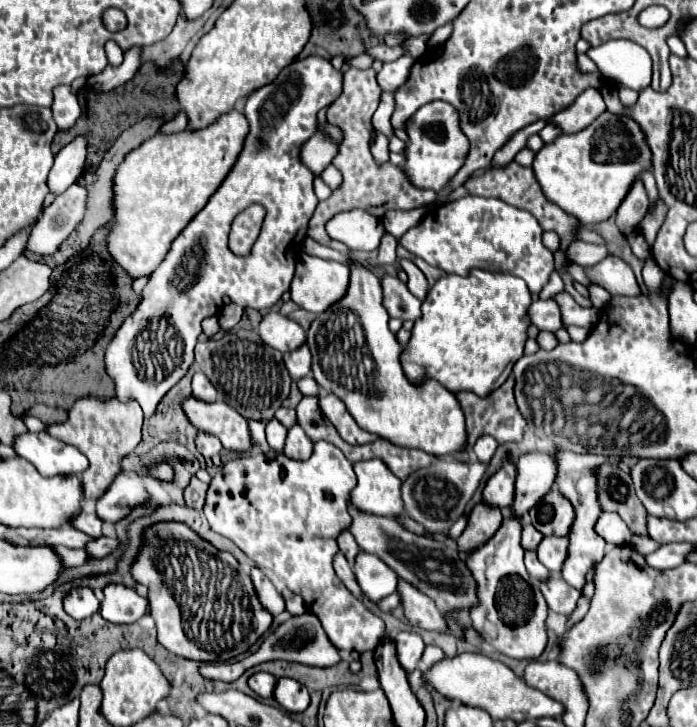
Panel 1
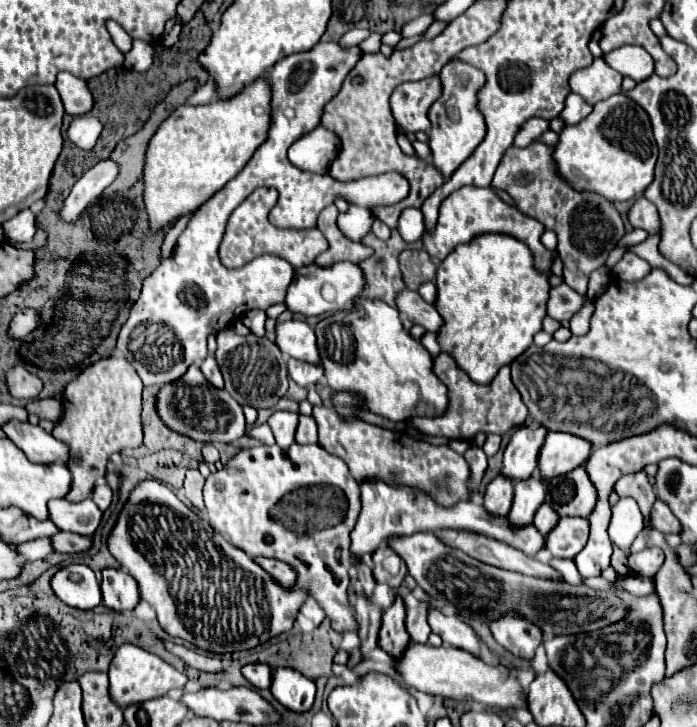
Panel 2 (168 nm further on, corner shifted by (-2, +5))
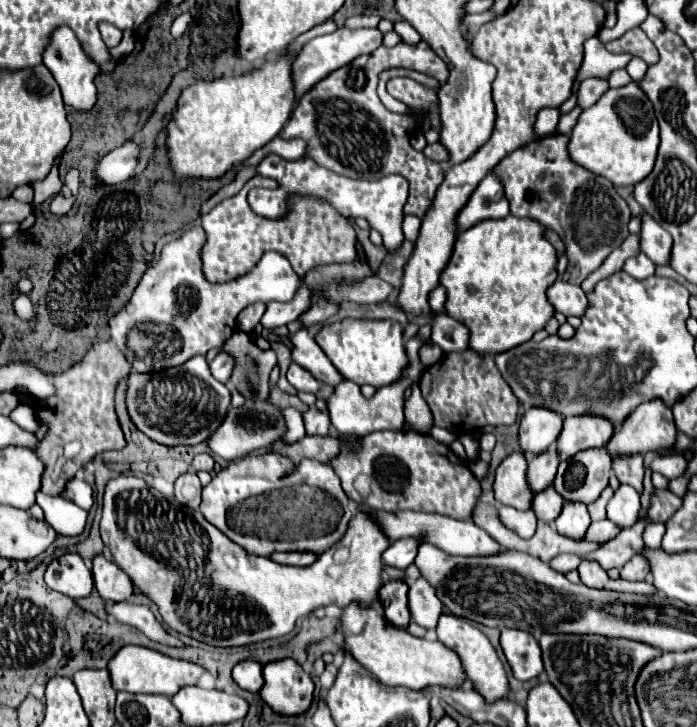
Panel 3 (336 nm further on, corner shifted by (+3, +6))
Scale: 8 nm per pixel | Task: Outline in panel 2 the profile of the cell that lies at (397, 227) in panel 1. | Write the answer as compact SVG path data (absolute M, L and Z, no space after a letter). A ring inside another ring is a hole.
M415 207L403 209L403 213L399 215L397 231L399 231L399 235L401 235L407 243L417 241L417 239L425 233L425 221L423 221L421 209L415 209Z

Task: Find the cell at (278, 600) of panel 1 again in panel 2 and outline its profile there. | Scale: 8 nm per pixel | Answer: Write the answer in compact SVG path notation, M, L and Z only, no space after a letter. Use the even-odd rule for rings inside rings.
M255 557L253 559L257 565L263 565L263 569L283 587L283 589L291 589L291 585L295 583L295 573L291 573L291 569L287 569L287 565L283 565L281 561L271 561L265 557Z

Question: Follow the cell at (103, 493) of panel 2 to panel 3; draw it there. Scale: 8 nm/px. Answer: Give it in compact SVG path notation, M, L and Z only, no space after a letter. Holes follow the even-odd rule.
M74 478L70 482L66 482L62 494L60 494L64 500L70 500L74 502L76 506L84 508L84 510L90 510L92 508L92 488L88 482L80 480L80 478Z

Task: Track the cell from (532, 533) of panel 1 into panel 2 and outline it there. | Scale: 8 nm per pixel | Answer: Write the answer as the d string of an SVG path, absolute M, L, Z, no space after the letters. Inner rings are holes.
M543 503L543 505L537 509L537 513L535 513L535 521L533 521L533 525L535 525L537 531L545 537L545 535L557 525L557 521L559 521L559 515L551 509L551 505Z

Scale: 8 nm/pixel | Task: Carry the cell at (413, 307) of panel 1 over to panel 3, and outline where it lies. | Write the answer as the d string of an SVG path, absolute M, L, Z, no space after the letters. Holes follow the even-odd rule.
M446 314L436 316L436 320L432 324L432 340L446 354L468 350L468 338L470 338L470 330L462 322L458 322Z

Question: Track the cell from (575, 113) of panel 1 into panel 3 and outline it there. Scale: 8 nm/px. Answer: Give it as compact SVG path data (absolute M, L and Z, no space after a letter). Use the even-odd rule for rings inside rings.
M598 34L588 38L584 42L584 62L578 72L578 80L586 80L590 76L608 78L608 74L616 68L626 68L626 64L632 60L632 54L612 54L604 48L604 44L598 40Z

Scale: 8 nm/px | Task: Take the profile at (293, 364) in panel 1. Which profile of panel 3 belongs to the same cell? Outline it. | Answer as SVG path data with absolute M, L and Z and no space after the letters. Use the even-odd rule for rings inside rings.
M294 362L288 368L288 382L298 392L312 392L312 394L316 394L320 390L320 382L310 372L306 372L306 368L302 368L302 366L294 364Z

